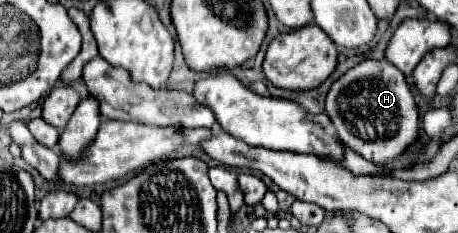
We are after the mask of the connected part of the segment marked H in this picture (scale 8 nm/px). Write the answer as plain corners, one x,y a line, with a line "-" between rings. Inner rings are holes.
364,60
336,80
326,98
326,114
336,126
340,142
374,164
388,164
418,140
420,114
412,88
388,60

